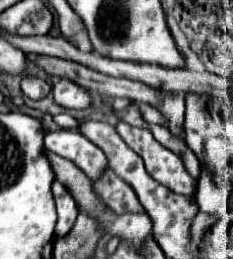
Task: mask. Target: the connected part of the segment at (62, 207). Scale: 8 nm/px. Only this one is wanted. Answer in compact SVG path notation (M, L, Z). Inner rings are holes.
M54 181L52 183L52 195L54 195L54 201L56 201L56 211L58 211L56 231L58 233L70 233L70 229L74 227L74 221L78 217L76 203L70 197L68 189L60 181Z

